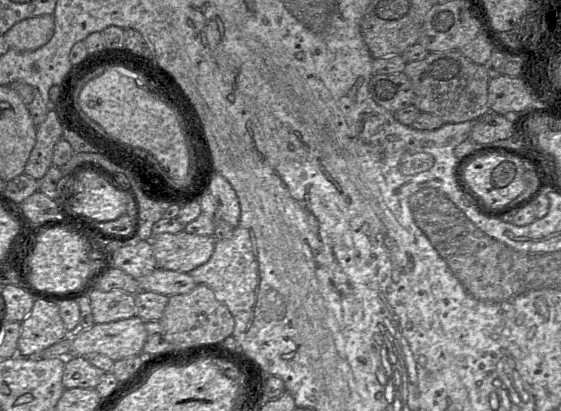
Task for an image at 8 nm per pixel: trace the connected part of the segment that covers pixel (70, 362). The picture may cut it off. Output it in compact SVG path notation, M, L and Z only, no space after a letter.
M83 356L65 359L62 382L65 389L95 389L105 372L90 364Z

